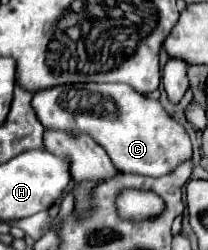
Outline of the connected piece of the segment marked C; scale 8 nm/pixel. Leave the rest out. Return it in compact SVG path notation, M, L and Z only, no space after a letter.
M60 85L36 93L32 107L46 131L64 131L72 137L90 135L122 173L162 177L192 157L186 129L164 111L158 99L140 95L130 85Z

